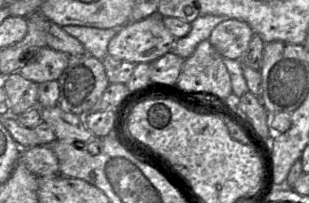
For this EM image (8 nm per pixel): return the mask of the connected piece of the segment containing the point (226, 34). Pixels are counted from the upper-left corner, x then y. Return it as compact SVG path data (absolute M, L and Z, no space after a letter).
M228 19L213 29L209 41L223 58L240 60L253 36L254 32L246 22Z

